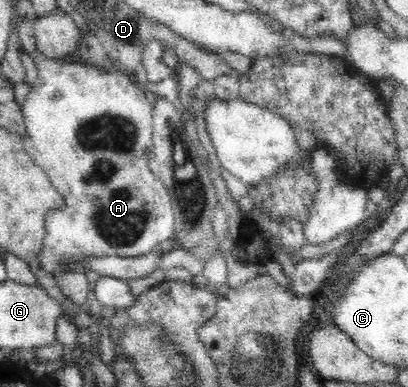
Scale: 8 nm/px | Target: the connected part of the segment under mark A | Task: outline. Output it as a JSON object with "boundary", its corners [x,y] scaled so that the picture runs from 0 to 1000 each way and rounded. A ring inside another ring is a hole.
{"boundary":[[[44,47],[39,54],[44,96],[49,98],[51,124],[59,129],[86,168],[91,171],[93,194],[83,220],[64,245],[54,289],[61,310],[64,346],[51,354],[61,388],[78,403],[88,429],[105,437],[105,444],[120,452],[125,475],[154,509],[159,509],[159,537],[130,543],[110,563],[110,587],[115,587],[115,610],[110,610],[105,641],[91,651],[103,695],[130,705],[150,705],[159,698],[159,685],[172,674],[208,672],[208,664],[250,664],[250,661],[299,661],[336,664],[375,651],[382,630],[395,625],[424,625],[429,610],[429,553],[419,509],[404,473],[392,457],[392,424],[375,403],[375,367],[370,367],[370,346],[375,346],[375,269],[360,258],[360,243],[350,233],[341,233],[343,217],[331,217],[301,189],[282,181],[257,183],[238,173],[208,171],[206,165],[176,163],[172,155],[130,152],[103,140],[86,114],[83,62],[81,57]]]}

